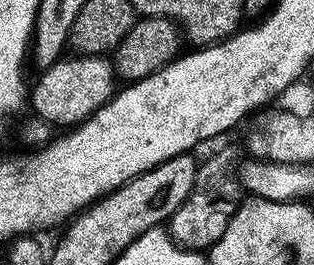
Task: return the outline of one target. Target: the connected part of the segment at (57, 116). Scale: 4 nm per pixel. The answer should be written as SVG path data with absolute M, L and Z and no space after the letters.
M105 56L77 58L78 65L50 63L32 85L28 93L29 108L34 108L33 116L53 127L73 127L79 121L92 116L101 105L105 105L116 92L115 74Z

